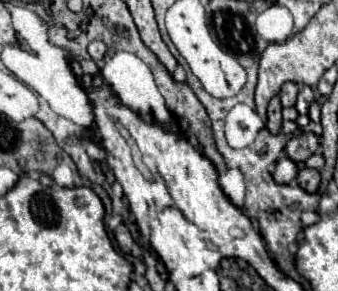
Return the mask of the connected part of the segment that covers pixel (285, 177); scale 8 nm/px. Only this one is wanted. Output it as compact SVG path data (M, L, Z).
M280 158L272 176L274 176L274 182L278 182L278 184L288 184L288 182L292 182L292 180L296 178L296 174L298 174L296 164L294 164L290 158Z

